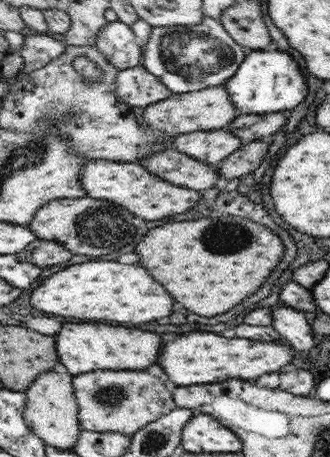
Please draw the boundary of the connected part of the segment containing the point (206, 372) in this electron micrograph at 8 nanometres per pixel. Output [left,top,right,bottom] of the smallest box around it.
[160,333,296,387]

